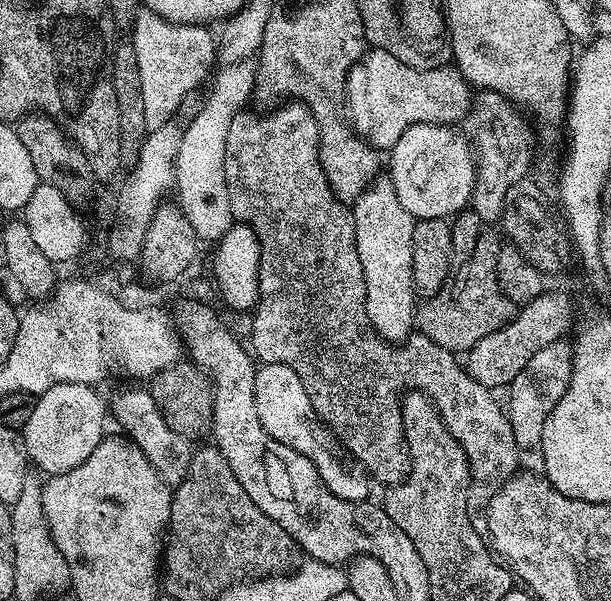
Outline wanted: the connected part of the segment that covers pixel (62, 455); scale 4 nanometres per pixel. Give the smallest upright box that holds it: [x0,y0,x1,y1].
[20,382,108,476]

